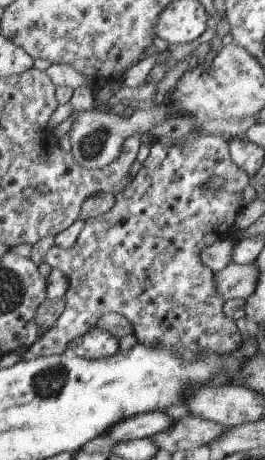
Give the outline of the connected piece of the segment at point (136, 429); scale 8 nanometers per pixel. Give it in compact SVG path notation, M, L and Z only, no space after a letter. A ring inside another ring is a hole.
M161 411L145 412L145 414L129 416L125 420L121 418L121 422L105 430L103 436L107 436L116 443L127 439L149 439L149 436L157 432L169 430L173 424L174 420Z

